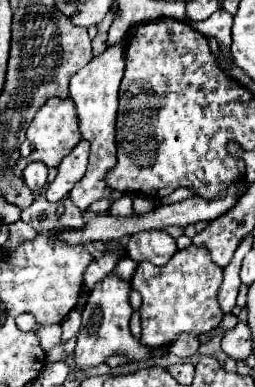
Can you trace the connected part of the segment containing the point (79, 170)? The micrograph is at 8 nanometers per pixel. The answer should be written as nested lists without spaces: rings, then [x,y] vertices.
[[[81,140],[79,146],[75,146],[75,150],[71,150],[71,154],[67,154],[61,160],[57,176],[49,183],[45,194],[49,202],[59,202],[61,198],[65,198],[71,192],[71,188],[83,178],[87,168],[87,156],[89,156],[89,142]]]

